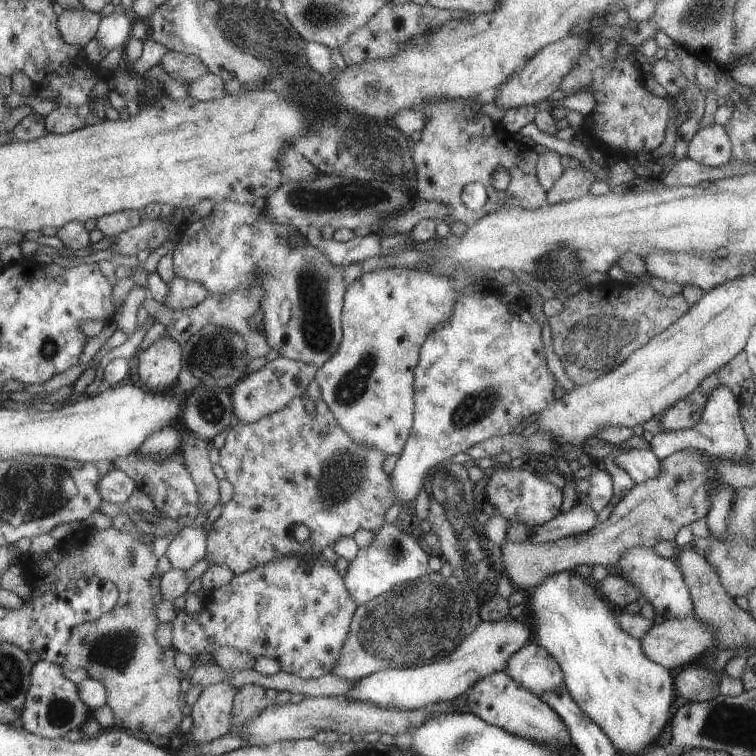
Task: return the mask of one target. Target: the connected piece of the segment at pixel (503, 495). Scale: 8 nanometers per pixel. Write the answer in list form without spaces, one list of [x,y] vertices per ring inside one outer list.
[[[496,465],[485,485],[485,492],[495,513],[511,523],[521,523],[528,528],[539,526],[557,515],[563,498],[561,489],[540,474],[535,475],[524,469],[512,469],[508,465]]]

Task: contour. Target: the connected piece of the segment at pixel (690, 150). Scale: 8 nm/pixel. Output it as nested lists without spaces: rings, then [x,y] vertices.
[[[718,124],[697,129],[687,144],[685,156],[708,167],[720,167],[732,158],[732,144],[724,127]]]

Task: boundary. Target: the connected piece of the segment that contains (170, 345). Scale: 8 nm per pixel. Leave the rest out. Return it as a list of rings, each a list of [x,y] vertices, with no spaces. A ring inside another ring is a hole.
[[[163,335],[137,352],[139,384],[155,393],[167,392],[180,374],[179,360],[182,360],[182,350],[169,335]]]

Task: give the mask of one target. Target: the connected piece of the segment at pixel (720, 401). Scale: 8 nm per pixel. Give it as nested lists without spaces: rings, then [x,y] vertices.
[[[726,386],[715,387],[707,395],[700,419],[690,429],[656,433],[648,444],[658,461],[675,451],[691,448],[711,457],[717,455],[717,458],[727,459],[731,464],[749,463],[748,442],[740,421],[739,402],[735,402],[735,397]]]

